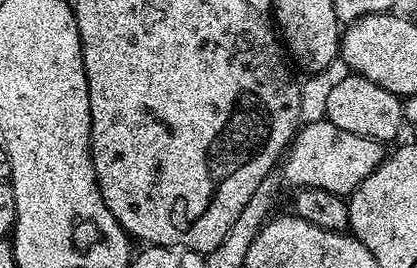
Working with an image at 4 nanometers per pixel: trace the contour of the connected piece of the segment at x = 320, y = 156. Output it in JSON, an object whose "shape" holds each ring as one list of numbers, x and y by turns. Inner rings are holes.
{"shape":[[326,119,308,121,296,132,285,154,281,177,294,187,320,188,321,191,349,195,382,163,384,156,382,141,353,135,353,131,341,131,341,127,333,127,333,123]]}

